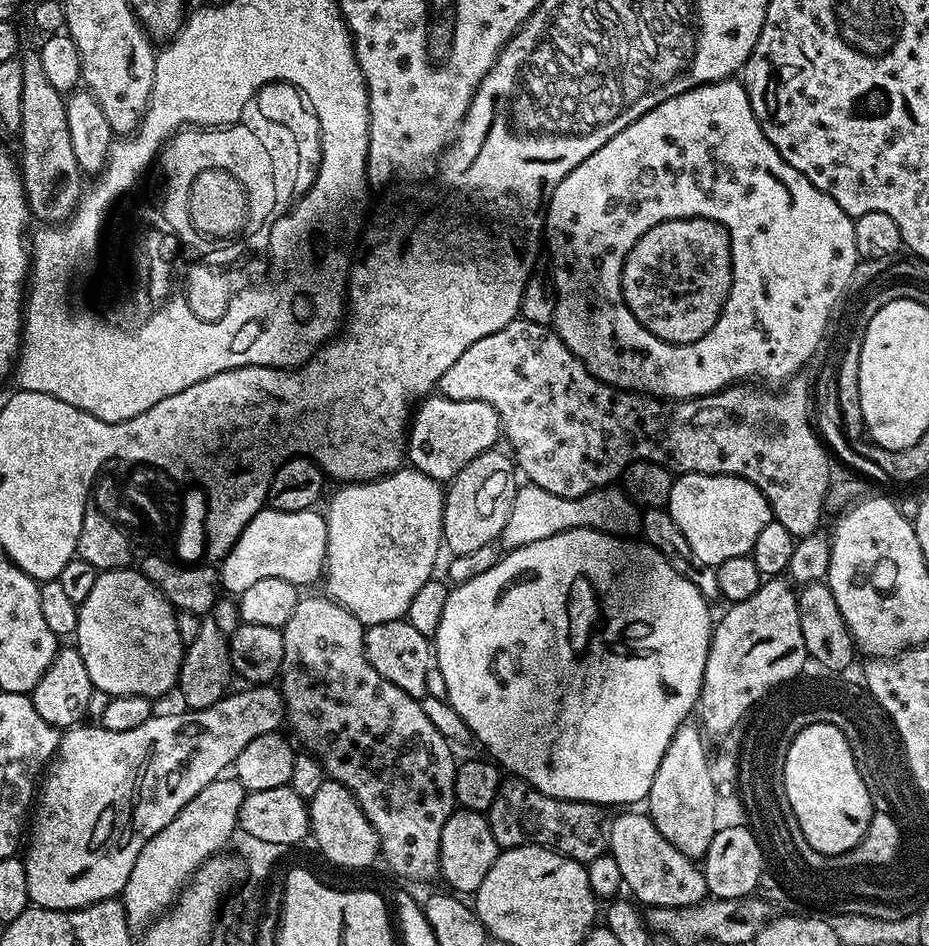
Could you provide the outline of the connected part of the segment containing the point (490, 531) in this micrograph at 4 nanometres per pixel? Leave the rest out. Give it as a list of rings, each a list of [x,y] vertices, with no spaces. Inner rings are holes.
[[[489,450],[478,454],[478,458],[466,462],[466,466],[458,470],[453,480],[447,481],[442,510],[442,544],[447,551],[449,548],[452,556],[470,554],[482,546],[499,541],[506,526],[518,487],[518,472],[513,457],[507,451],[500,451]]]

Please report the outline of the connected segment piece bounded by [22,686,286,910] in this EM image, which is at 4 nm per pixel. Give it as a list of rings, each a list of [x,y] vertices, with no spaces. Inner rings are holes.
[[[279,687],[245,688],[245,692],[225,694],[209,708],[172,712],[169,716],[153,714],[134,730],[114,733],[101,726],[77,726],[61,735],[56,755],[38,784],[34,815],[30,820],[32,837],[29,840],[27,837],[28,853],[22,856],[28,899],[35,907],[85,908],[87,904],[119,897],[142,846],[165,828],[198,790],[206,790],[210,782],[221,779],[233,767],[244,746],[254,738],[281,731],[286,713]]]

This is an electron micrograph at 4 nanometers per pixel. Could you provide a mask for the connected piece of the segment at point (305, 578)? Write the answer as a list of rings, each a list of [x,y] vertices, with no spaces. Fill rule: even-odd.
[[[264,507],[254,516],[244,528],[238,542],[227,552],[219,563],[221,589],[232,596],[244,593],[247,587],[254,586],[259,579],[281,578],[297,588],[303,588],[323,577],[326,542],[328,541],[327,517],[317,509],[306,511],[280,511]]]

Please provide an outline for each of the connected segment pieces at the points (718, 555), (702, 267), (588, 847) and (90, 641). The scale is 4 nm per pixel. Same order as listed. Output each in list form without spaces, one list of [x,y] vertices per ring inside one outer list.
[[[682,472],[673,479],[666,510],[678,522],[678,530],[686,534],[686,542],[701,565],[715,566],[726,558],[749,555],[762,526],[774,519],[772,507],[758,486],[740,476],[701,472]]]
[[[706,218],[662,221],[640,236],[624,260],[622,293],[637,320],[662,341],[693,344],[713,328],[732,289],[731,233]]]
[[[504,778],[500,781],[498,794],[494,794],[494,802],[486,815],[494,834],[494,842],[501,850],[537,844],[586,866],[594,862],[594,858],[609,851],[604,812],[601,805],[587,804],[581,800],[559,800],[542,794],[522,779]]]
[[[127,567],[100,572],[90,594],[86,594],[78,607],[80,613],[74,647],[78,654],[82,654],[82,662],[86,664],[86,674],[90,674],[93,688],[102,690],[109,698],[130,695],[156,698],[177,687],[186,645],[178,638],[176,612],[168,599],[139,570]]]

